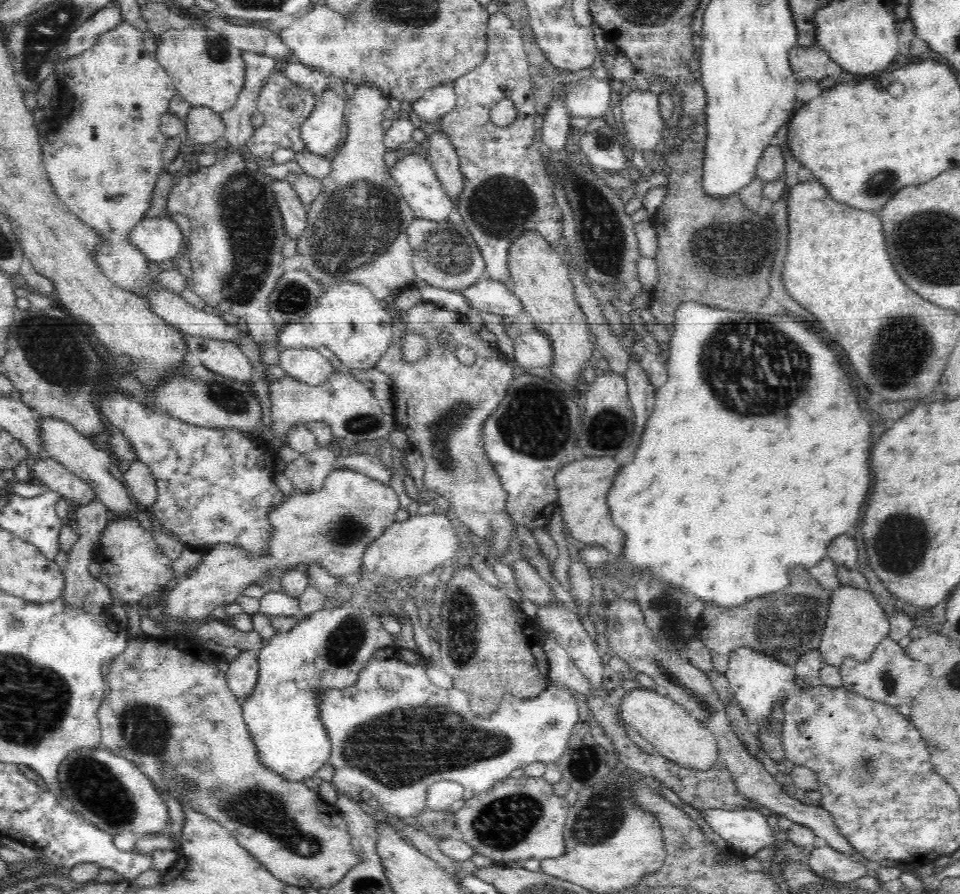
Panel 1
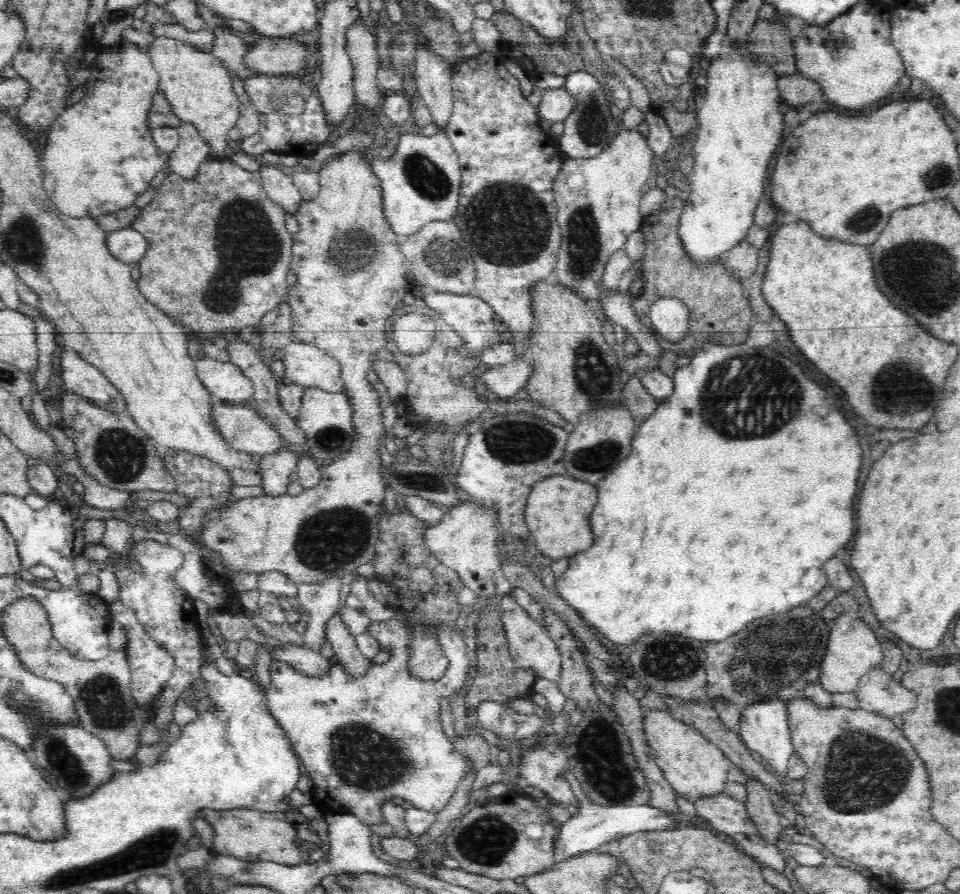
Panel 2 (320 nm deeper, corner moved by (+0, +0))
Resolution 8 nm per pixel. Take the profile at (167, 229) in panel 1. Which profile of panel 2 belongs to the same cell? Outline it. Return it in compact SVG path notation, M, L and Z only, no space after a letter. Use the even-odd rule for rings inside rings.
M131 226L108 233L106 244L110 254L124 263L139 261L149 247L144 236Z

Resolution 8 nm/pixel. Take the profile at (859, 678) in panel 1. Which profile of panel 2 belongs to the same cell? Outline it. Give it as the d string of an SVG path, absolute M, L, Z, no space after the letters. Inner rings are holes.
M881 667L862 676L854 692L860 709L878 712L888 718L903 715L914 708L917 701L914 692L902 687L900 682L896 682Z

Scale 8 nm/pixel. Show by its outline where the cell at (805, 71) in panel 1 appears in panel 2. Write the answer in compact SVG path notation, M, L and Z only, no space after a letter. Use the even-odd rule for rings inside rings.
M799 72L792 75L780 76L777 80L778 92L784 104L788 103L797 108L808 102L823 100L823 92L817 82L802 76Z

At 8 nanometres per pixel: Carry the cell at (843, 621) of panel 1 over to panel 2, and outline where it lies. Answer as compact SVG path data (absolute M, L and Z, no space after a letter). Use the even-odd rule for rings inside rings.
M840 614L831 622L827 649L821 664L819 683L826 692L852 692L856 690L862 676L881 666L883 657L877 635L862 621L846 614Z

